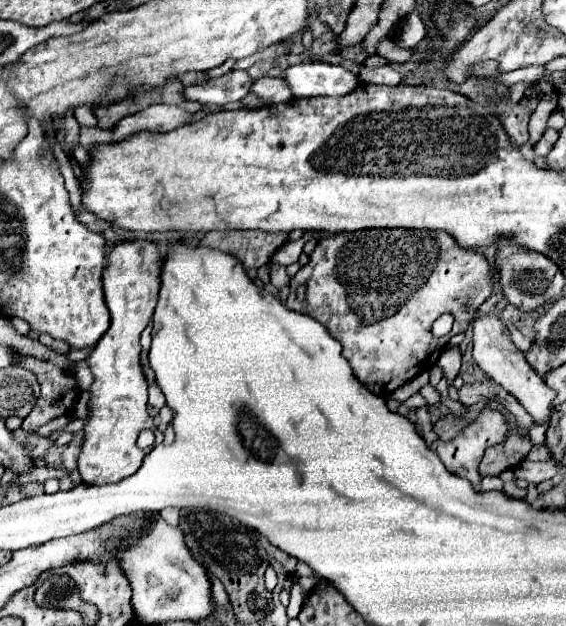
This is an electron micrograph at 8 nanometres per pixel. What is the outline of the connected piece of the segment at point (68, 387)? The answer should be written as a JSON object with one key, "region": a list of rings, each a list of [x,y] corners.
{"region":[[[19,353],[19,367],[31,371],[37,375],[37,381],[41,385],[39,403],[33,407],[33,411],[23,419],[21,429],[27,433],[35,433],[41,425],[49,423],[51,419],[57,419],[65,413],[71,413],[81,389],[77,385],[77,379],[57,367],[51,361],[43,361],[31,355]]]}

